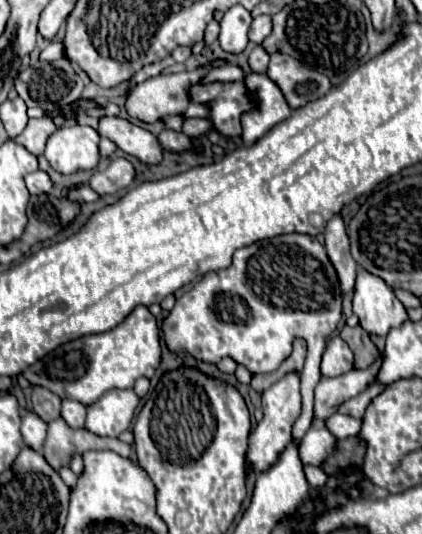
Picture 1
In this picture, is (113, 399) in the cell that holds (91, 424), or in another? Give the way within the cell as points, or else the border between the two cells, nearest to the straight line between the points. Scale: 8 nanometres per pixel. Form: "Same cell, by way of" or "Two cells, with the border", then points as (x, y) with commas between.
Same cell, by way of (105, 418)

